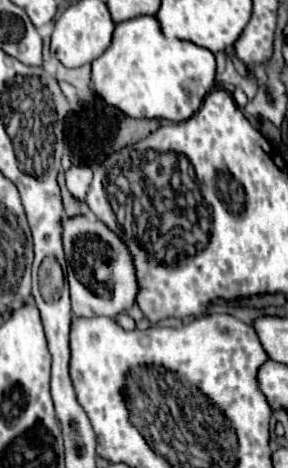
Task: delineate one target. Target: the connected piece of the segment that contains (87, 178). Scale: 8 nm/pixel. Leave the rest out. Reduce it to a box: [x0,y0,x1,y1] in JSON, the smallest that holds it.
[66,165,92,201]

